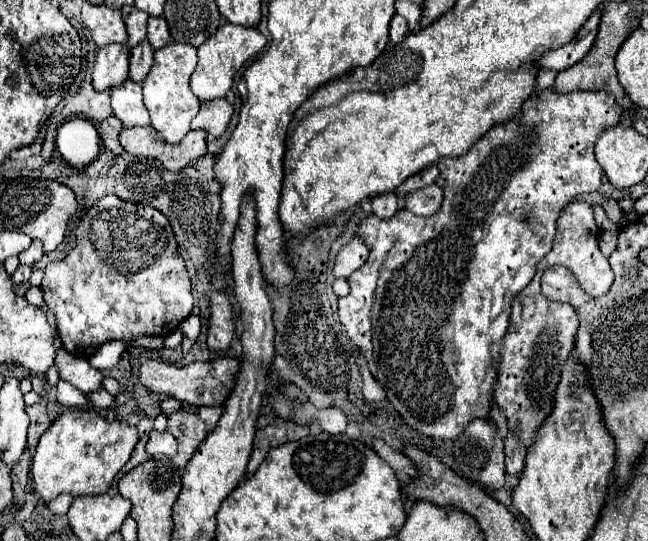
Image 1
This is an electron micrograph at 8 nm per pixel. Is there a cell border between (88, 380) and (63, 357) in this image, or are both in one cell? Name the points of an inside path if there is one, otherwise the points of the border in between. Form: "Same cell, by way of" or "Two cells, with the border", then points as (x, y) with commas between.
Same cell, by way of (66, 368)

